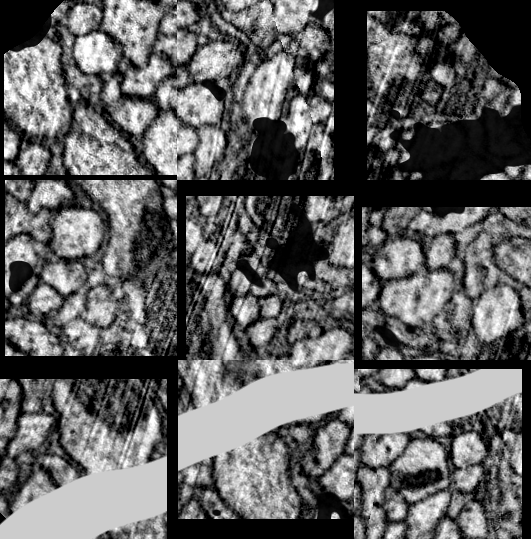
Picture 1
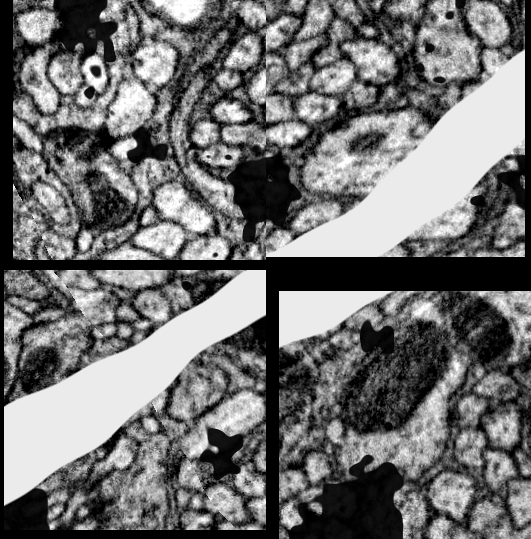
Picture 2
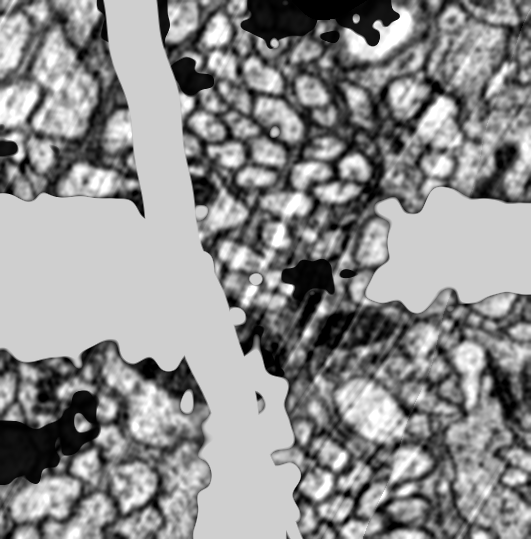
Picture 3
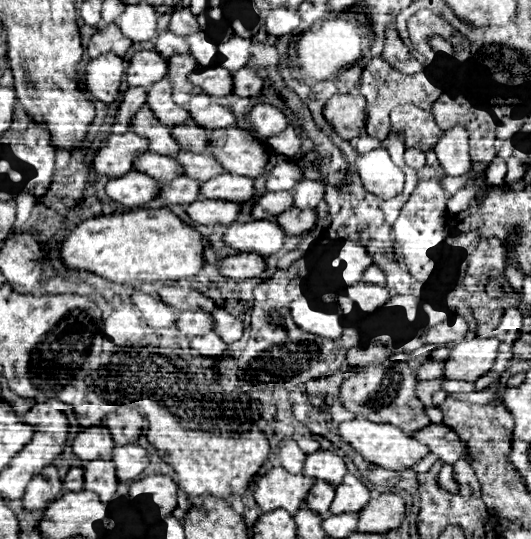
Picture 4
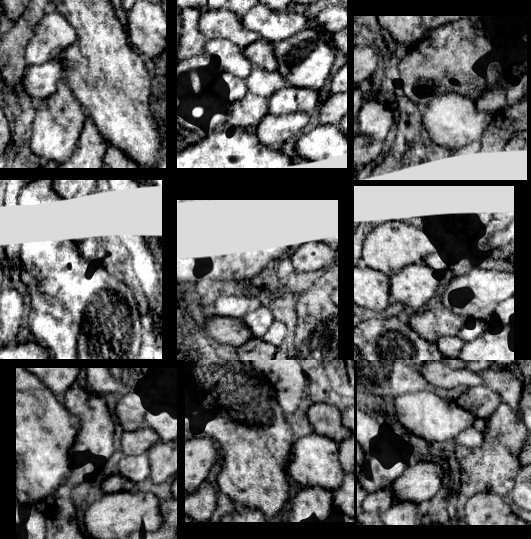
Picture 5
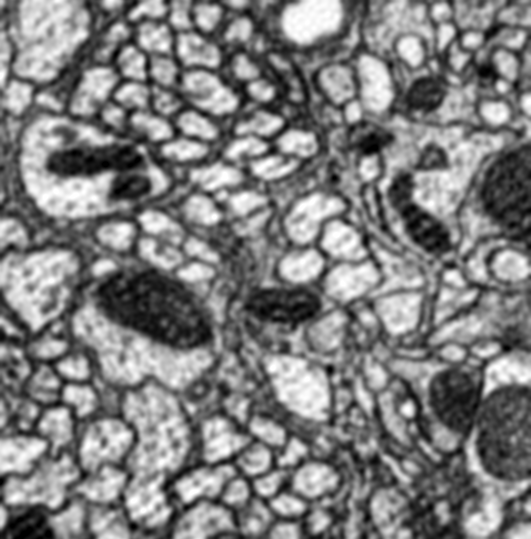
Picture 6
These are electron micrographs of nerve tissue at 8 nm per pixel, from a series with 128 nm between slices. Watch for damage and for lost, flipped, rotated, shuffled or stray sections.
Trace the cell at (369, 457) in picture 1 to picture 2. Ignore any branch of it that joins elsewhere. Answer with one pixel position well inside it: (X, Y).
(292, 85)

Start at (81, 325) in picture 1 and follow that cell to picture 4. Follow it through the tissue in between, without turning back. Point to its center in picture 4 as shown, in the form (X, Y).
(90, 412)

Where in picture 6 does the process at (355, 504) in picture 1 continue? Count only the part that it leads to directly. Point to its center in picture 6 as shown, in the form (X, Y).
(96, 85)

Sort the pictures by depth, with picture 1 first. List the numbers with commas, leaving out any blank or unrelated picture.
1, 5, 4, 2, 3, 6

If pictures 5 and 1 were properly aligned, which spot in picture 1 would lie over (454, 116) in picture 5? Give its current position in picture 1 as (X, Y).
(496, 333)

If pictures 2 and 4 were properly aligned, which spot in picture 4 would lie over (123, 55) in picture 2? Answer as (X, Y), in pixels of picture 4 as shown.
(368, 115)

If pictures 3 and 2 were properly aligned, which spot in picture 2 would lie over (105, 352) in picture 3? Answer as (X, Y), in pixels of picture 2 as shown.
(467, 348)

